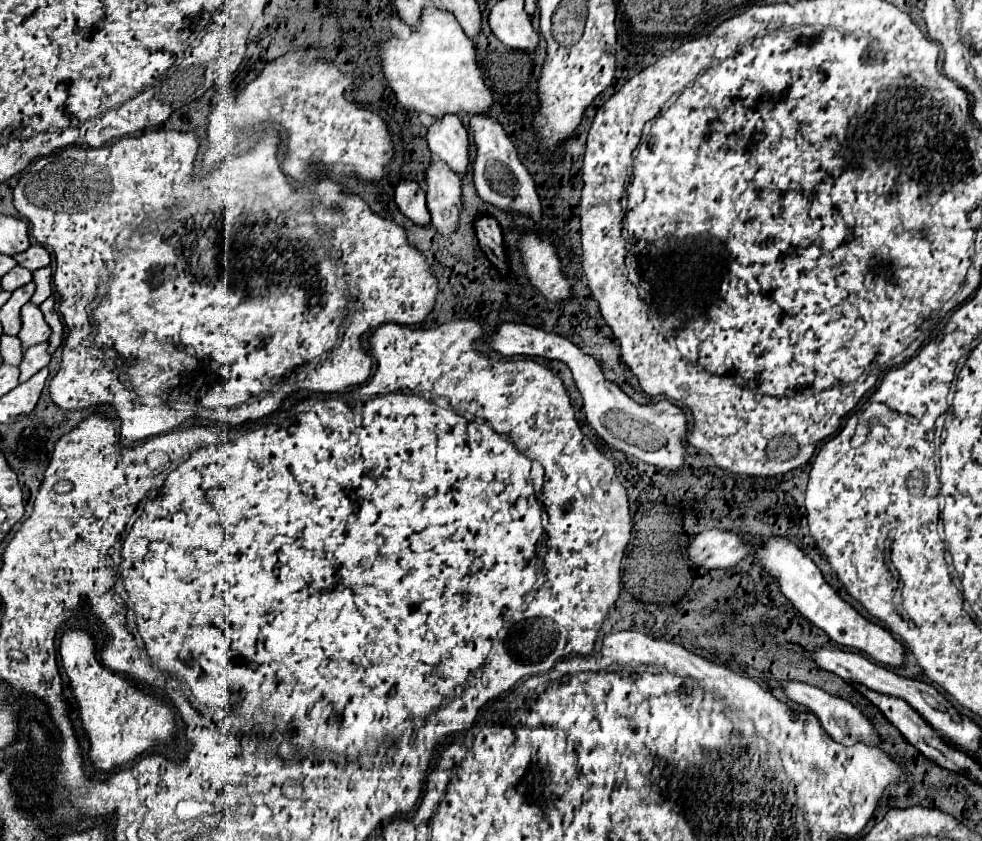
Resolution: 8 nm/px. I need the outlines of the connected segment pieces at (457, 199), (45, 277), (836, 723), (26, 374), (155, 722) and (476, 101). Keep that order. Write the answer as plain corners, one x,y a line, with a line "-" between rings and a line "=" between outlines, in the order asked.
436,160
426,170
426,184
432,226
440,236
452,236
458,232
462,214
462,178
=
40,268
34,272
34,282
36,282
36,292
32,296
34,304
42,304
50,294
52,294
52,270
=
790,682
790,684
786,684
784,690
786,690
786,694
788,694
790,700
808,706
808,708
818,716
822,728
826,730
826,734
828,734
832,740
836,740
836,742
840,742
840,744
844,744
844,746
854,746
854,744
858,744
858,742
864,742
864,744
868,744
868,746
878,746
878,744
882,744
882,738
880,738
878,730
872,726
872,722
870,722
856,706
852,706
848,700
842,700
842,698
838,698
838,696
832,696
832,694
820,690
820,688
814,688
814,686
802,684
802,682
=
48,342
34,344
24,350
24,358
20,362
20,382
26,382
30,376
34,376
40,368
48,366
50,354
48,354
=
64,632
60,640
60,656
78,700
82,726
90,738
90,758
98,770
112,770
114,766
134,760
140,752
152,748
156,742
170,742
176,730
172,712
160,700
136,690
134,684
130,684
124,676
104,668
94,654
94,642
88,632
=
426,6
422,22
412,30
410,40
388,38
378,48
382,58
384,76
394,90
398,102
410,112
424,112
436,120
446,114
458,118
488,114
496,100
492,90
482,78
478,64
478,50
474,42
464,34
456,18
434,6

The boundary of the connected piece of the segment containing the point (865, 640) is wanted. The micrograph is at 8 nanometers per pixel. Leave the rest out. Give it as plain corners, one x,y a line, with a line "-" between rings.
770,538
764,546
760,546
756,550
756,560
758,560
758,564
762,568
766,568
778,580
782,594
810,622
814,622
818,628
822,628
836,644
866,652
880,664
888,664
888,666
900,666
902,664
902,658
904,658
902,644
896,642
888,630
884,630
882,626
878,626
874,622
868,622
848,602
844,602
826,584
826,580
822,578
822,574
816,568
816,564
796,544
788,542
786,538

